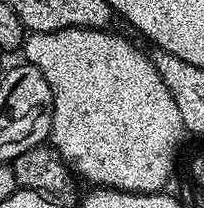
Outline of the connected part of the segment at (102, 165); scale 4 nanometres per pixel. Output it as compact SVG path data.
M66 28L56 32L32 32L23 42L21 56L26 63L37 66L37 70L45 74L45 82L49 82L49 90L53 90L53 126L49 144L59 151L59 157L76 177L84 176L91 186L116 188L122 192L162 192L168 187L167 179L175 168L175 151L178 150L183 136L185 137L181 114L177 114L173 94L169 94L169 90L165 90L165 82L161 82L161 74L155 69L154 59L150 55L146 56L137 45L130 44L125 37L111 31L102 28Z

